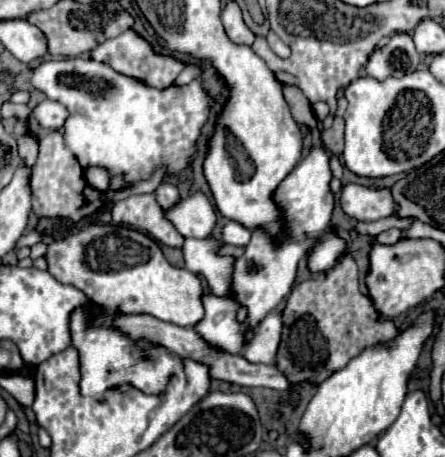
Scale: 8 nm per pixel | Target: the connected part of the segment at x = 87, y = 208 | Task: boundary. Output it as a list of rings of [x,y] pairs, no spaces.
[[[54,130],[48,136],[40,138],[38,142],[40,142],[40,154],[38,154],[38,162],[34,164],[34,170],[32,170],[34,214],[50,216],[50,218],[62,216],[62,218],[70,218],[74,222],[78,222],[80,218],[86,218],[86,216],[96,216],[96,212],[100,212],[106,206],[106,198],[100,196],[100,190],[92,188],[84,180],[80,162],[74,158],[74,154],[70,154],[70,150],[66,150],[62,130]]]

